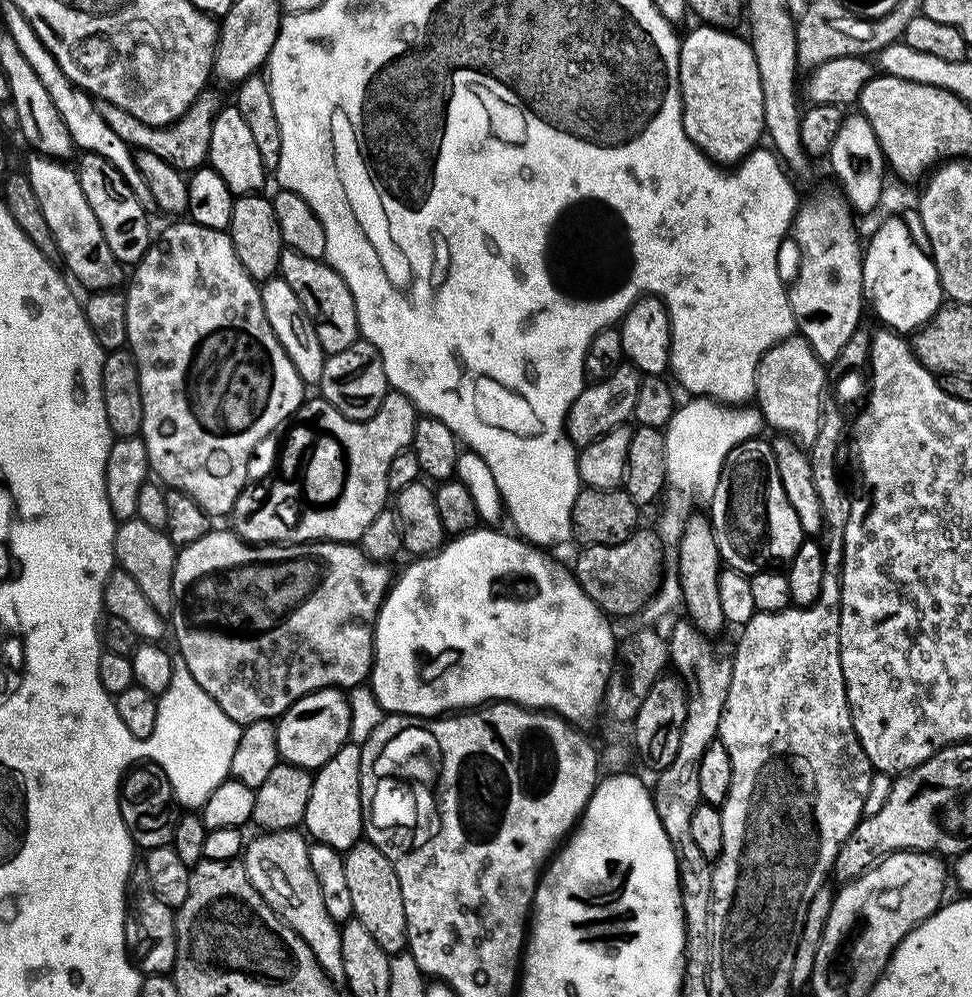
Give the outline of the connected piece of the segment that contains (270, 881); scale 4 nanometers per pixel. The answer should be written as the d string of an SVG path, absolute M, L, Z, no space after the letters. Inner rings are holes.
M296 830L287 832L261 831L247 841L242 852L242 863L248 880L258 894L293 928L306 942L320 963L327 977L333 981L343 981L342 942L340 941L341 925L330 918L326 902L322 902L322 890L318 890L318 878L310 870L309 841Z

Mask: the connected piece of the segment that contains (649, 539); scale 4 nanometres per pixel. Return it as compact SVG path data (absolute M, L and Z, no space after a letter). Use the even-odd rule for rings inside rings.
M637 529L622 543L583 547L574 567L580 588L594 601L605 615L632 616L655 597L662 580L662 538L657 531Z

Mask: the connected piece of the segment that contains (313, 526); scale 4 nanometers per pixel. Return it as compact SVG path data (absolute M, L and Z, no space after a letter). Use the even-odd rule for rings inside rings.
M392 390L385 396L380 409L368 420L348 420L339 410L331 408L323 402L317 402L309 410L308 416L303 416L293 419L287 425L287 428L289 427L288 433L284 436L284 445L281 446L280 453L276 456L276 465L273 466L272 473L261 484L254 485L255 483L253 483L251 486L245 487L244 491L240 493L240 497L236 499L235 506L232 507L230 521L232 520L233 525L231 524L231 527L236 535L247 540L250 544L309 544L312 540L333 540L339 544L351 544L359 541L360 535L366 530L366 526L370 526L370 522L374 522L374 518L378 518L378 514L385 511L387 504L384 503L387 500L389 503L388 471L390 470L390 462L398 453L405 451L411 445L418 419L418 409L402 393Z

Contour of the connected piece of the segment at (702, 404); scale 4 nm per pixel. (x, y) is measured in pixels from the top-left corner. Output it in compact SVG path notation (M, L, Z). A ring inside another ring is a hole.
M700 400L685 408L684 405L677 407L672 423L668 425L663 433L664 440L662 439L667 487L711 498L718 486L720 468L730 450L745 440L759 437L760 428L762 429L762 417L760 409L755 406L720 410L718 405Z

